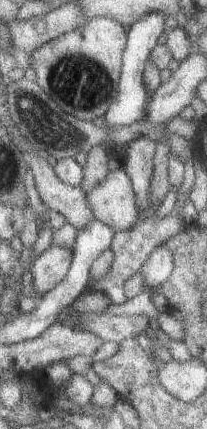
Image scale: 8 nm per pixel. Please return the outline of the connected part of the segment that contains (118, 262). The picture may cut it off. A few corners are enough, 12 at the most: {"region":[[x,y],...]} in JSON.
{"region":[[179,207],[115,231],[109,271],[89,283],[111,305],[153,249],[185,227]]}

